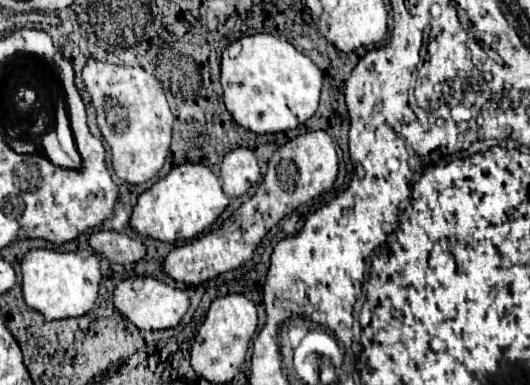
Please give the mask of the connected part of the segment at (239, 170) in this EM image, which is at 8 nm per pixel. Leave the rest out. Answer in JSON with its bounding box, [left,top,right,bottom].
[220,148,260,198]

